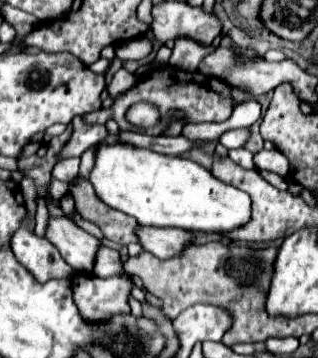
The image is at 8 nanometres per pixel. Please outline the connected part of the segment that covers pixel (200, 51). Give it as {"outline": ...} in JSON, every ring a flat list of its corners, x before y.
{"outline":[[176,37,172,57,170,57,170,67,184,69,184,71,196,71,200,59,210,53,210,47,202,47,194,39,188,37]]}

